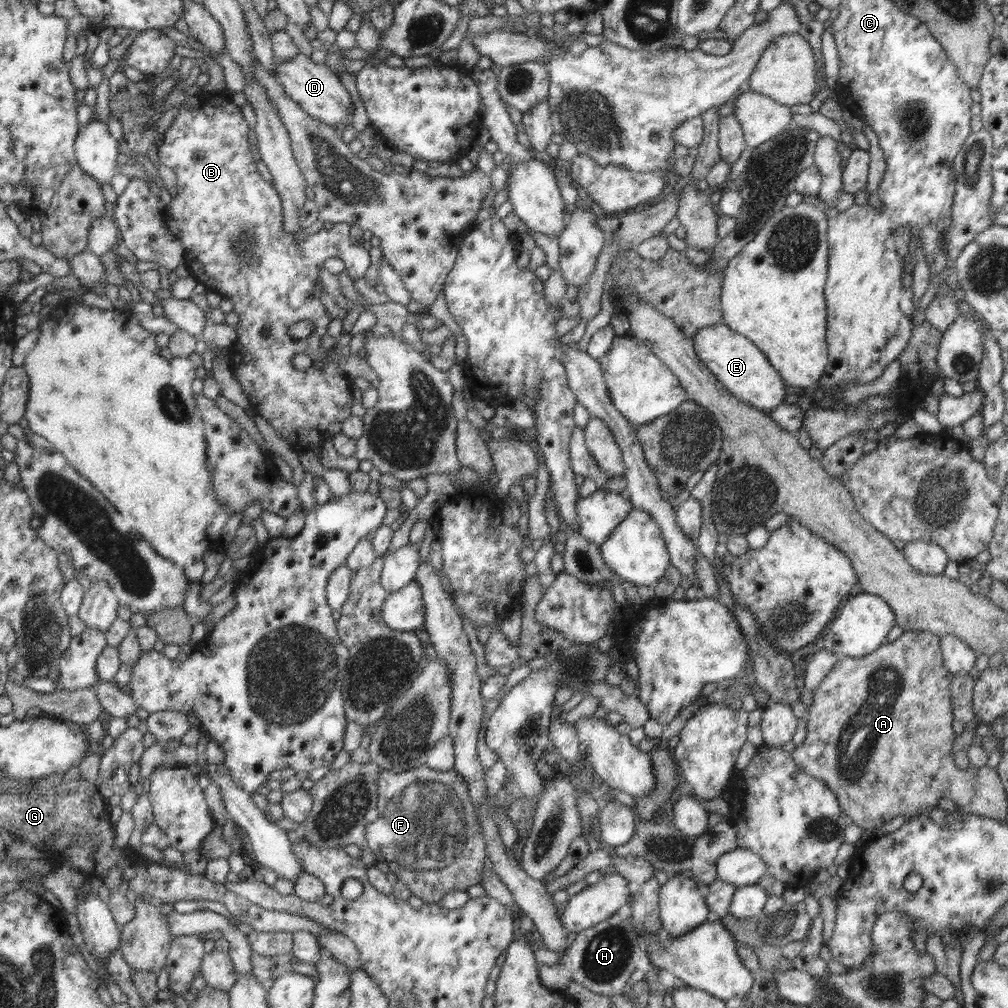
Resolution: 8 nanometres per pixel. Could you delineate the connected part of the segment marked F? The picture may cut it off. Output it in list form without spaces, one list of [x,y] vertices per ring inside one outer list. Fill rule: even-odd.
[[[419,765],[415,769],[408,769],[407,771],[397,773],[396,771],[380,769],[379,777],[376,779],[376,806],[380,806],[380,815],[374,822],[367,824],[367,838],[364,847],[370,849],[376,861],[387,862],[388,871],[386,879],[393,887],[397,885],[400,880],[407,888],[410,889],[411,894],[423,900],[425,904],[438,903],[439,900],[447,893],[453,890],[466,891],[470,886],[481,884],[481,876],[486,872],[493,872],[492,863],[486,854],[486,841],[482,837],[481,826],[477,820],[477,810],[472,804],[471,798],[467,793],[467,784],[465,780],[454,770],[446,770],[440,772],[439,770],[432,770],[426,765]]]

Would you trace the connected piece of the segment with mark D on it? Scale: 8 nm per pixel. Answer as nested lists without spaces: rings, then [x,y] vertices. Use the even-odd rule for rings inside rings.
[[[298,53],[287,61],[278,61],[279,65],[275,68],[276,74],[273,78],[284,88],[285,95],[296,102],[301,110],[328,126],[352,124],[354,106],[350,93],[346,91],[341,80],[328,65],[314,63],[310,57],[302,53]]]

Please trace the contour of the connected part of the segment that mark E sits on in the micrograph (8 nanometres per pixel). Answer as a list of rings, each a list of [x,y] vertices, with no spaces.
[[[720,322],[699,328],[691,339],[700,361],[738,400],[766,412],[784,402],[786,384],[780,373],[770,365],[766,355],[748,337]]]

